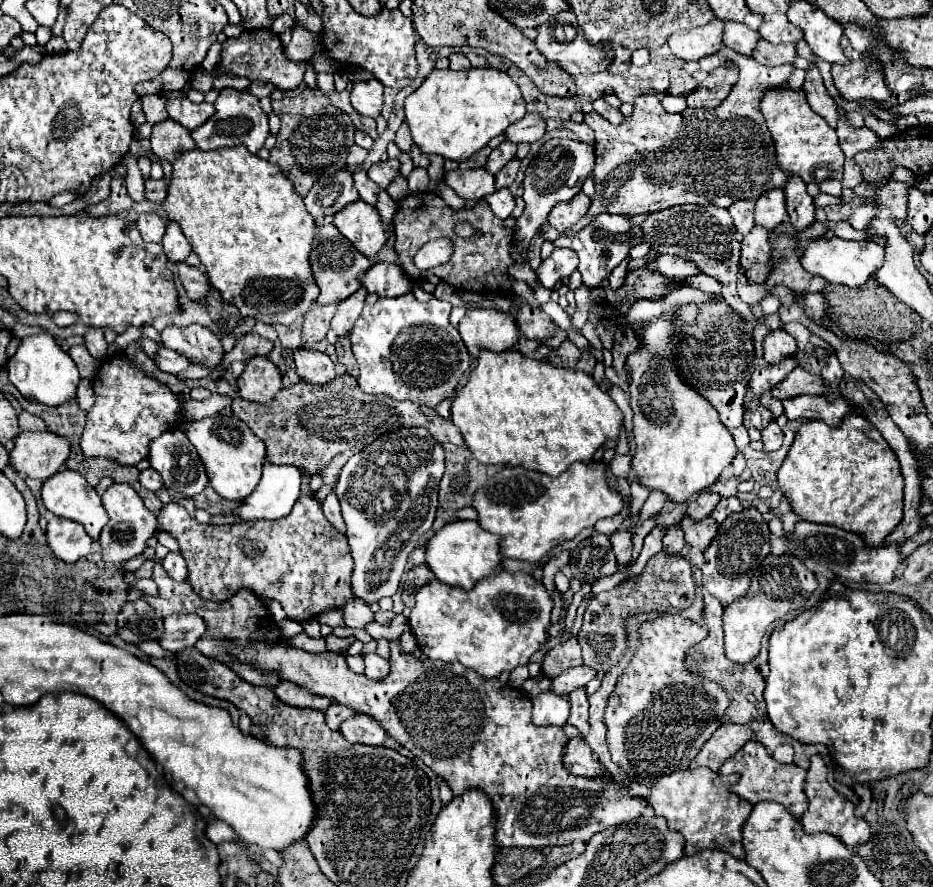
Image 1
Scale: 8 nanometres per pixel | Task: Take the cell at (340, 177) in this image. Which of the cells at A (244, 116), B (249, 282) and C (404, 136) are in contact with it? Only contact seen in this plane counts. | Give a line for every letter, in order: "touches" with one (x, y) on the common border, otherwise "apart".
A: apart
B: touches (307, 211)
C: apart

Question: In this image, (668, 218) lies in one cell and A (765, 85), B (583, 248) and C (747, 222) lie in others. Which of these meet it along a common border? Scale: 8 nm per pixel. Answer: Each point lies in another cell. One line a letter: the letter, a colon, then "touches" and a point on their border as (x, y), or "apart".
A: touches (688, 203)
B: touches (642, 232)
C: touches (733, 223)

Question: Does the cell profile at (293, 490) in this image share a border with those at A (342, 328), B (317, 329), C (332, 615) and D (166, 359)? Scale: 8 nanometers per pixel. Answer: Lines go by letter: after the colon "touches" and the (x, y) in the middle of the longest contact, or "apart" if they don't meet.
A: apart
B: apart
C: apart
D: apart

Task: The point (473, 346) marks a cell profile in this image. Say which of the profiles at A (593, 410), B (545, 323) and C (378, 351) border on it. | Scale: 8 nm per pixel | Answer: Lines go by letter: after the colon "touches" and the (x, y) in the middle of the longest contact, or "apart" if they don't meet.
A: touches (493, 351)
B: touches (516, 325)
C: touches (464, 344)

